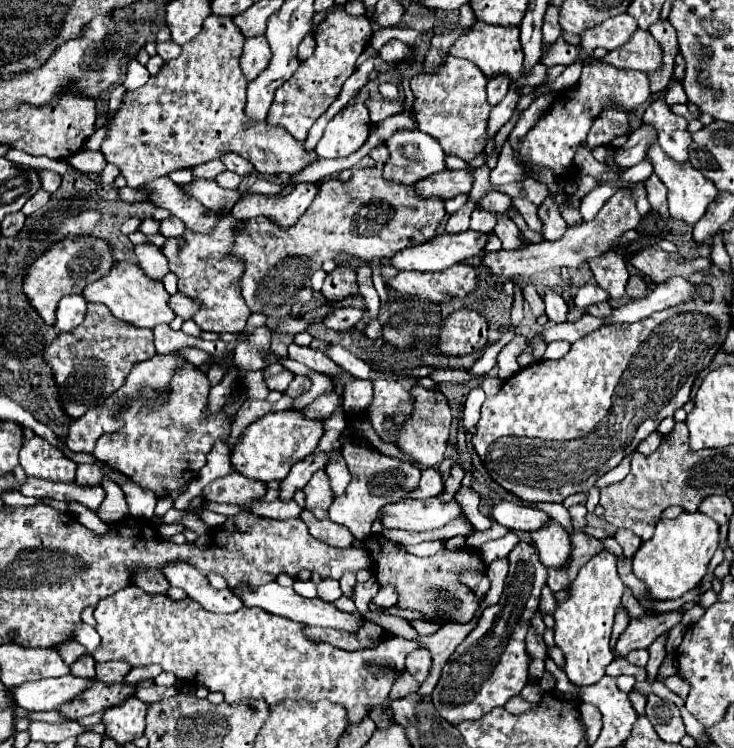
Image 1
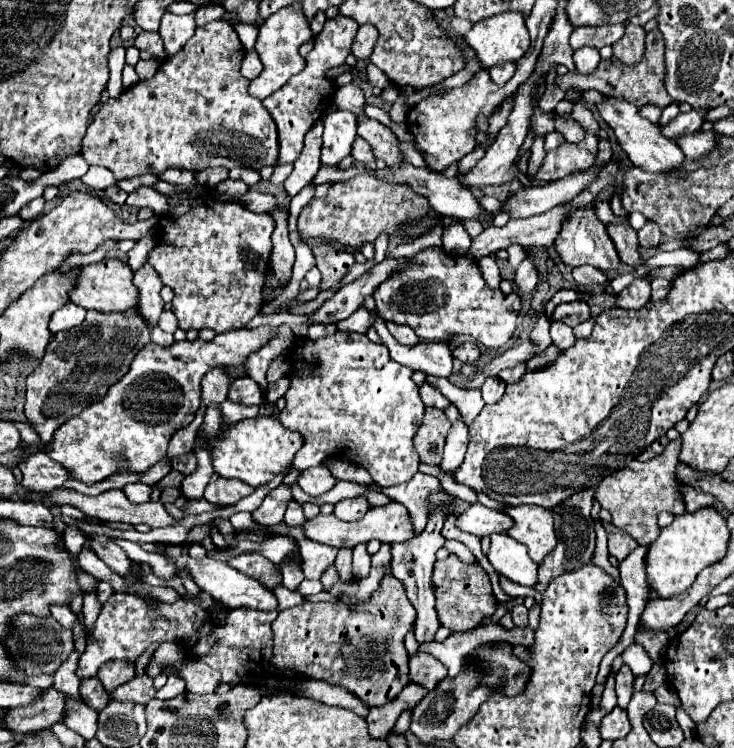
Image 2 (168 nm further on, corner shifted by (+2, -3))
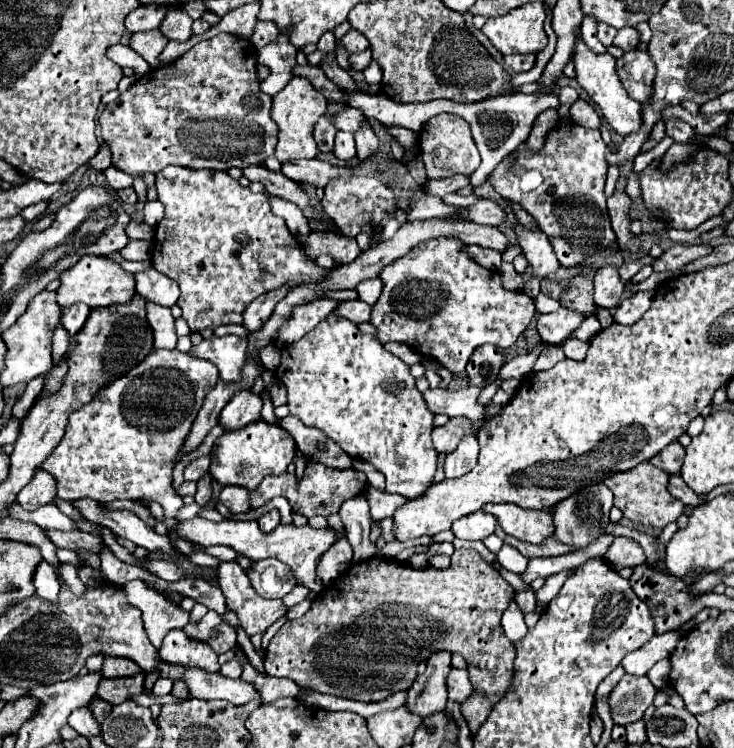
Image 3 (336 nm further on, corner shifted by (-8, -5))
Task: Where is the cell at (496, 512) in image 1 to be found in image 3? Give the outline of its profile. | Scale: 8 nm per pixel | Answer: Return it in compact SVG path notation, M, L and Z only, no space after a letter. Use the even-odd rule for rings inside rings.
M478 510L474 514L468 514L460 520L456 520L452 526L452 532L460 540L484 540L486 536L490 536L494 532L496 526L498 526L498 522L490 514Z

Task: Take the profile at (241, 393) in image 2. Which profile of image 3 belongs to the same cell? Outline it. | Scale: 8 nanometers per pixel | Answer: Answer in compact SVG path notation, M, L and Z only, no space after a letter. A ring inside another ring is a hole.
M242 390L230 398L220 412L220 426L224 430L238 430L260 418L262 398L250 390Z

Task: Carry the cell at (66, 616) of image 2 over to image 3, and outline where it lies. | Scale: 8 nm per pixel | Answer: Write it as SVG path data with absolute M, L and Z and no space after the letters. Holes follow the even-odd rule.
M42 560L38 564L38 570L34 570L34 588L36 588L36 594L46 598L46 600L56 600L58 598L60 582L58 582L58 576L56 576L54 568L46 560Z

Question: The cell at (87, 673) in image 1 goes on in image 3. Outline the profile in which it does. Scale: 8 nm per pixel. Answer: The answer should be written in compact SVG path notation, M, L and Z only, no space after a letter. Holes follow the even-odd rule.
M94 698L92 700L92 714L94 714L94 720L98 720L98 724L102 724L104 722L104 718L110 714L110 710L112 710L112 704L108 704L108 702L104 702L104 700L98 700L98 698Z

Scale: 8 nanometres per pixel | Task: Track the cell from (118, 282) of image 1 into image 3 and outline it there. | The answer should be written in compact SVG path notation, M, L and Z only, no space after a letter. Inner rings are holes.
M86 256L80 262L76 262L70 270L64 270L60 274L60 288L56 292L56 302L62 308L68 308L76 302L88 304L90 308L98 308L98 306L110 306L110 304L126 304L132 296L134 296L134 274L124 272L110 258Z

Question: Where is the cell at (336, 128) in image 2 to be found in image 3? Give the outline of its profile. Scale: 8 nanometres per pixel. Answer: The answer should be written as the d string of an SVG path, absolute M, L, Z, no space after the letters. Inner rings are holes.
M338 132L336 134L336 144L334 144L334 154L340 160L352 160L356 156L356 146L354 146L354 134L352 132Z

